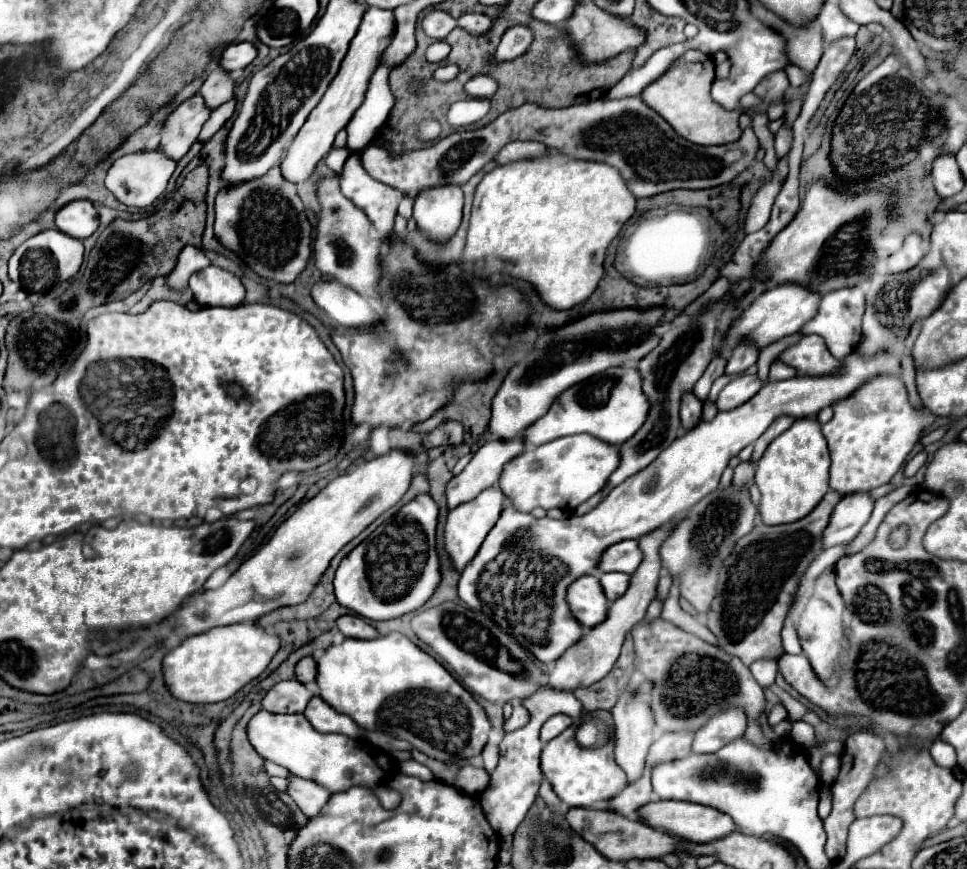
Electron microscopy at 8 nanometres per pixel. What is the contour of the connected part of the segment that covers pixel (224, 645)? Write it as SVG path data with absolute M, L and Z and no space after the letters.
M257 621L213 627L205 633L187 637L179 647L171 649L163 659L163 675L171 693L181 701L217 703L233 697L249 681L259 677L277 651L279 637L263 629Z

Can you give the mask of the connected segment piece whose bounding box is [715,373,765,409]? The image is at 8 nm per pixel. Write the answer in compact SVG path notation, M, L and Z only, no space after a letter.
M743 373L743 375L737 375L721 393L719 393L719 399L717 399L717 409L733 409L737 407L739 403L745 403L749 401L765 383L757 377L757 375L749 375L749 373Z

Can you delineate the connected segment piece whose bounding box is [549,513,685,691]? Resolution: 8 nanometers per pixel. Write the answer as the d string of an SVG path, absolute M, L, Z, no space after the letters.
M685 513L677 515L671 519L671 523L643 535L639 539L639 549L643 551L643 561L639 565L639 569L631 575L631 583L629 583L629 589L625 591L623 597L619 597L617 601L609 603L607 605L607 619L601 621L599 625L591 627L591 631L587 631L585 635L581 635L581 639L571 645L557 661L555 661L555 667L553 671L549 673L549 685L555 687L555 689L567 689L567 691L573 691L577 687L589 687L593 683L597 683L599 679L603 679L611 667L615 665L617 657L619 657L619 651L621 651L621 645L623 645L623 639L627 635L627 631L631 627L635 627L643 617L645 617L645 611L651 603L651 599L657 595L655 589L657 589L657 581L659 581L659 573L663 569L661 565L661 557L659 557L659 549L661 545L665 543L667 535L671 535L673 531L673 525L675 521L683 519Z

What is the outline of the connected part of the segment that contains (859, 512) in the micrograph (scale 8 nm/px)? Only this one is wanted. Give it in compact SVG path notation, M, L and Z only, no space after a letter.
M867 493L845 495L833 509L829 525L823 531L823 549L849 543L869 521L873 499Z

